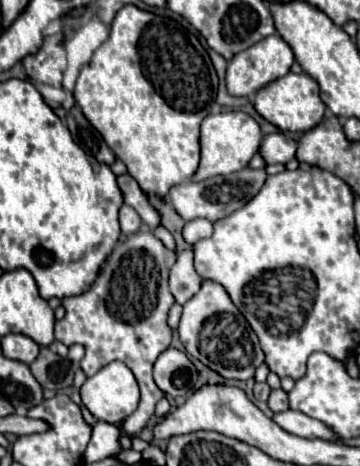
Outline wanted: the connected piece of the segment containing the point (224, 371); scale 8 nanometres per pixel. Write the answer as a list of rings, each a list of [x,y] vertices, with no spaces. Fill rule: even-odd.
[[[202,280],[200,290],[184,304],[178,336],[190,356],[230,380],[252,378],[254,370],[264,362],[264,352],[254,336],[254,330],[230,300],[226,288],[212,280]]]

